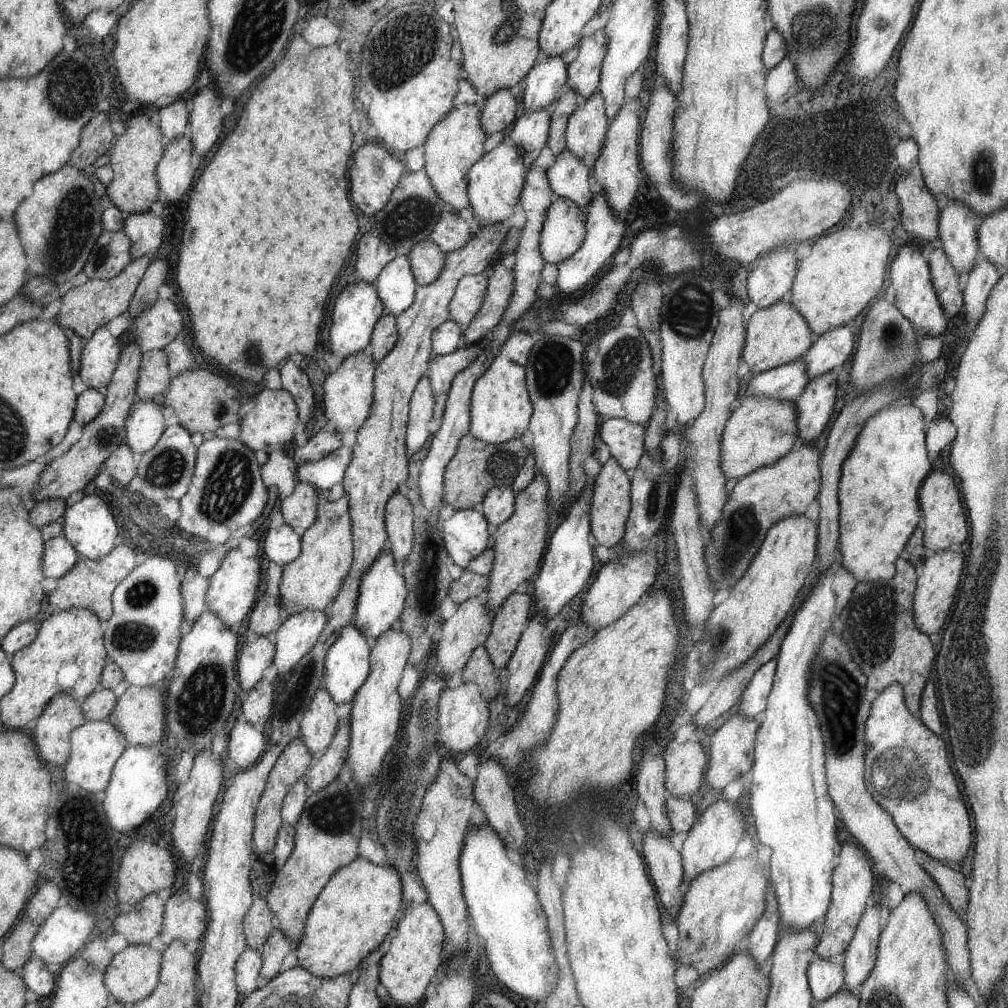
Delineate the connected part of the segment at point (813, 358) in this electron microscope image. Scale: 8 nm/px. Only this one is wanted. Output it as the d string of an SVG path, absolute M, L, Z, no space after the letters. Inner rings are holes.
M848 325L839 326L838 330L830 330L828 334L819 336L818 342L814 342L804 359L810 380L834 372L834 366L842 366L852 356L854 346L856 334Z

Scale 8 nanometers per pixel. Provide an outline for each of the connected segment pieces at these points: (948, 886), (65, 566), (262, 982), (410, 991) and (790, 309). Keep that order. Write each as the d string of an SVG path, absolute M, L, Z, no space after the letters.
M940 861L924 862L922 867L933 876L934 882L941 887L941 891L945 894L950 906L954 912L960 916L966 912L966 904L968 904L968 894L966 894L966 880L960 874L960 871L952 870L948 866L942 865Z
M64 535L45 542L46 578L60 578L78 562L77 549Z
M247 948L238 957L236 966L237 982L244 997L266 986L268 980L260 974L262 963L261 950L254 950L254 948Z
M430 902L410 904L399 921L396 932L396 937L390 942L390 948L380 962L380 985L388 990L390 998L396 1004L414 1006L422 1000L430 978L442 964L444 932L441 916Z
M782 300L770 308L757 309L749 317L748 340L742 360L748 364L754 376L773 368L780 368L789 362L796 362L812 346L809 323L793 303Z

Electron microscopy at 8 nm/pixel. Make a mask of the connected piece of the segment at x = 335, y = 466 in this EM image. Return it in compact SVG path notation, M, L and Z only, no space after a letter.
M348 445L338 448L336 452L317 460L298 465L296 476L298 482L310 483L322 490L330 490L334 484L340 484L345 478L346 468L352 461L353 450Z

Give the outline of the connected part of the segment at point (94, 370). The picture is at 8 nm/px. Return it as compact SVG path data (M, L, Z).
M102 327L85 342L80 358L80 378L90 389L108 390L108 385L117 372L116 362L120 362L118 340L106 327Z

